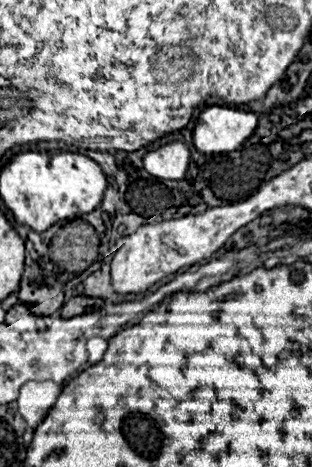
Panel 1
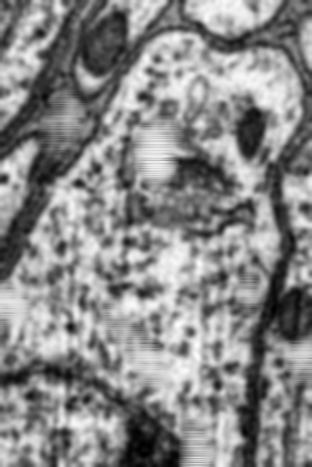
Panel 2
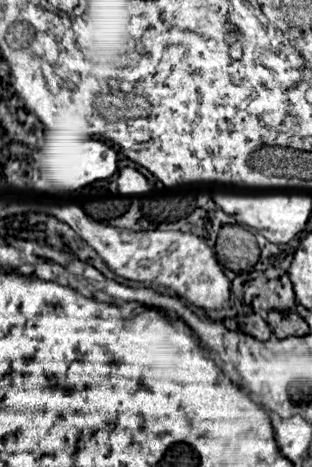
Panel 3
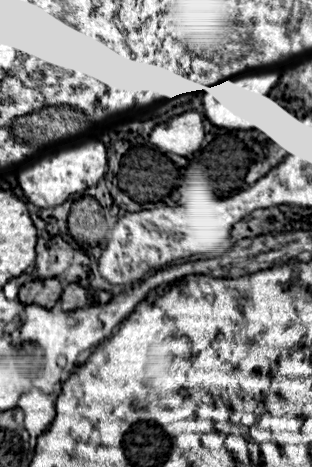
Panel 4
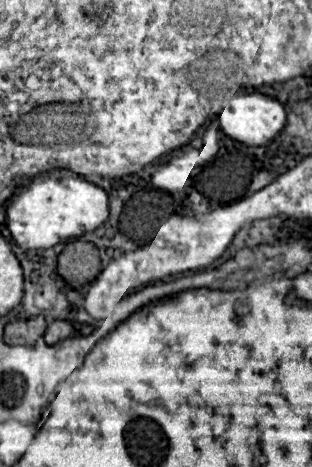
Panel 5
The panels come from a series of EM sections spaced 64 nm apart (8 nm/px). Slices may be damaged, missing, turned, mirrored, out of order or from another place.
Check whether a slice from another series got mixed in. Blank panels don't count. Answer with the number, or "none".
2

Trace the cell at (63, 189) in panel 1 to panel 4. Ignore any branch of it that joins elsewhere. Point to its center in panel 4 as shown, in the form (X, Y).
(63, 161)

